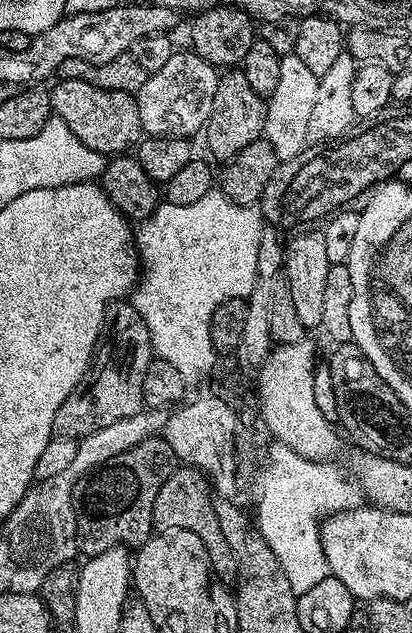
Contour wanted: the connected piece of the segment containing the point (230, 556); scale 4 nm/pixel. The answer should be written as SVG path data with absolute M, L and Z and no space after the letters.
M177 466L170 478L166 478L162 490L158 490L154 520L161 529L181 528L198 534L208 551L213 573L220 575L221 572L224 576L235 577L238 572L236 555L230 550L230 542L226 542L226 534L222 534L216 506L217 501L214 499L214 489L209 477L199 468Z

